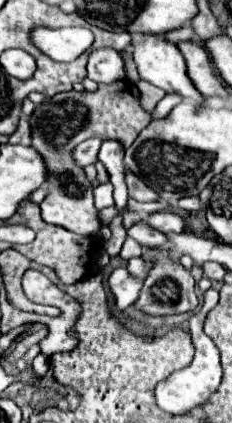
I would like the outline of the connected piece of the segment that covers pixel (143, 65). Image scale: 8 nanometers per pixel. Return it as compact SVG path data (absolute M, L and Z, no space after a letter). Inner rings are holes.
M142 34L140 40L132 42L134 46L134 62L138 66L138 74L142 80L166 90L166 92L176 92L186 100L192 100L194 104L204 104L204 98L200 92L196 92L196 88L192 86L188 74L186 74L186 64L184 58L180 54L180 50L176 48L176 44L168 42L162 34Z

